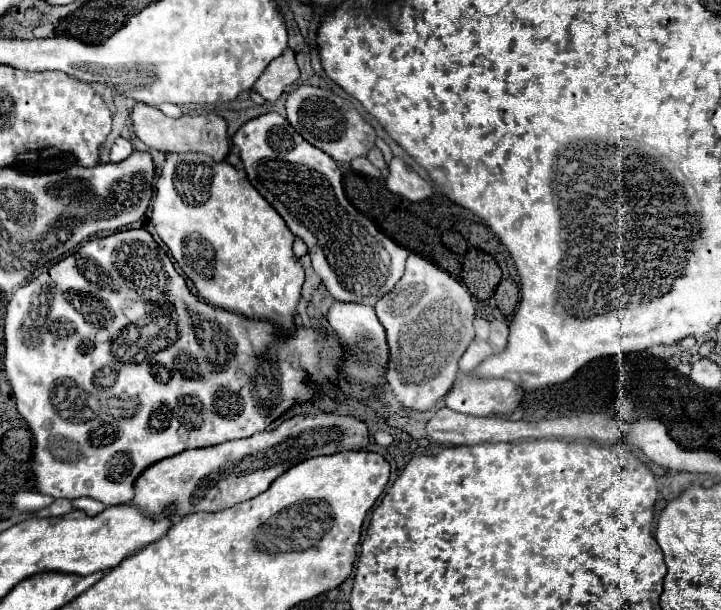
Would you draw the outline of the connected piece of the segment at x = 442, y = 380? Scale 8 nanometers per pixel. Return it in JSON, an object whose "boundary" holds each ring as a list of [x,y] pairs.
{"boundary":[[[410,253],[402,279],[394,285],[394,289],[390,293],[386,293],[374,305],[374,311],[380,317],[380,323],[384,325],[386,341],[388,341],[388,349],[390,349],[386,385],[392,387],[396,399],[404,407],[416,409],[416,411],[432,409],[450,391],[450,387],[458,375],[458,361],[464,355],[468,343],[474,339],[472,295],[468,293],[466,287],[462,287],[446,271],[438,269],[428,259],[424,259],[416,253]]]}

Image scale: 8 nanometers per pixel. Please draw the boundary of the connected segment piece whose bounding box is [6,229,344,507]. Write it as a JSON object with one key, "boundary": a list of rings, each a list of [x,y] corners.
{"boundary":[[[128,229],[128,231],[118,231],[110,237],[90,239],[74,255],[62,259],[60,263],[52,265],[46,273],[42,273],[32,283],[20,287],[8,303],[6,337],[8,337],[6,375],[12,385],[18,412],[26,419],[26,423],[30,425],[36,437],[34,473],[36,473],[38,491],[44,495],[62,497],[62,499],[92,497],[102,501],[106,507],[118,505],[118,503],[132,503],[134,481],[138,479],[138,475],[150,465],[166,457],[182,453],[184,449],[210,447],[210,445],[244,439],[254,433],[260,433],[272,421],[276,421],[288,409],[292,409],[296,403],[314,401],[324,395],[336,399],[336,385],[342,375],[342,359],[344,359],[344,347],[340,339],[336,339],[334,333],[318,333],[316,329],[294,327],[288,339],[278,341],[276,327],[272,327],[272,323],[264,323],[256,319],[254,337],[252,337],[252,319],[232,311],[216,309],[208,303],[200,303],[200,299],[190,293],[186,281],[174,269],[170,257],[164,253],[164,249],[154,241],[154,237],[146,229]]]}

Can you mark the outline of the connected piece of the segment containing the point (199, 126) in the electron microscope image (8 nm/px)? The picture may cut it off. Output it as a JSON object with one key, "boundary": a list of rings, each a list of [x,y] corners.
{"boundary":[[[136,103],[136,107],[132,109],[132,125],[134,125],[136,137],[142,143],[146,143],[150,149],[158,149],[162,153],[198,151],[198,153],[208,153],[216,161],[224,161],[228,151],[230,151],[230,139],[228,139],[228,133],[226,133],[228,123],[218,115],[212,115],[212,121],[208,121],[208,117],[204,117],[204,115],[200,115],[200,117],[182,115],[178,119],[172,119],[172,117],[166,117],[156,107]]]}

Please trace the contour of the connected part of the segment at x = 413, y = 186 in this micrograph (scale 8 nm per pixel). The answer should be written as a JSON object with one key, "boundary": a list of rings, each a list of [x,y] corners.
{"boundary":[[[394,157],[390,161],[386,189],[412,203],[420,203],[432,195],[432,185],[428,181],[424,181],[416,171],[406,167],[404,161],[398,157]]]}

